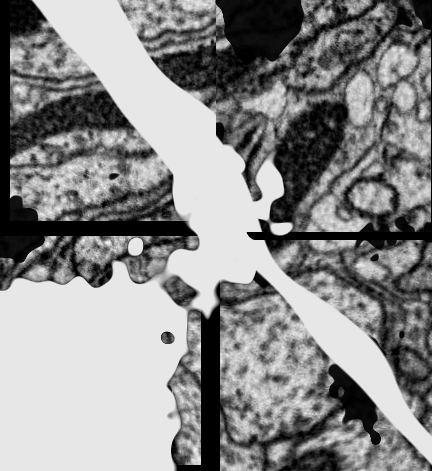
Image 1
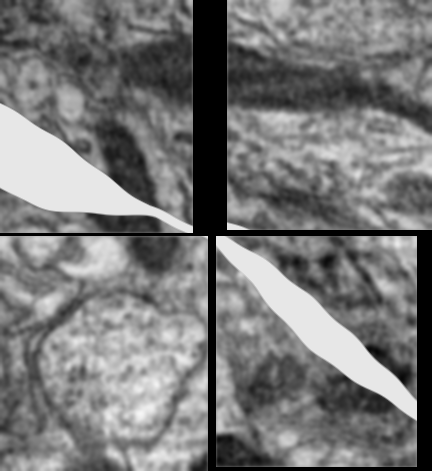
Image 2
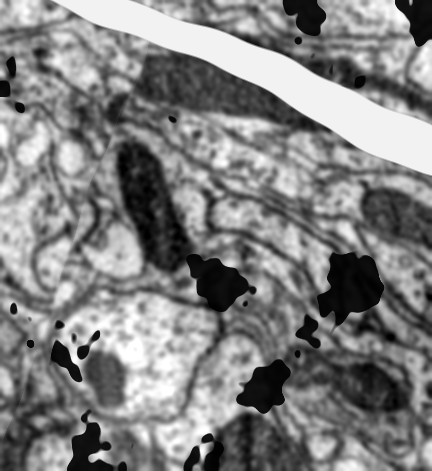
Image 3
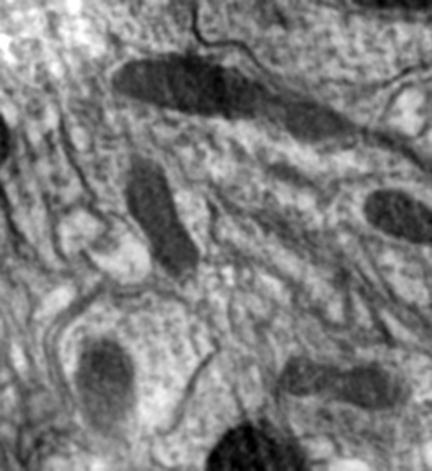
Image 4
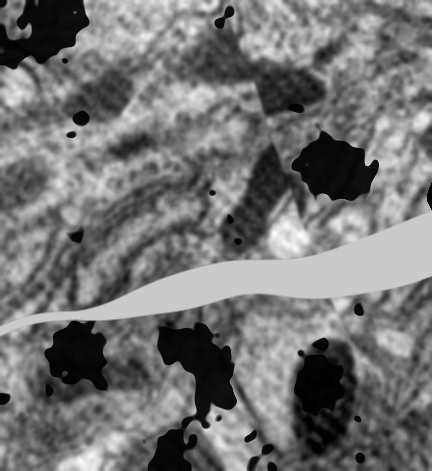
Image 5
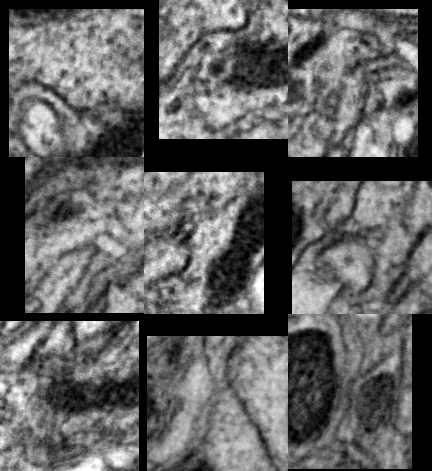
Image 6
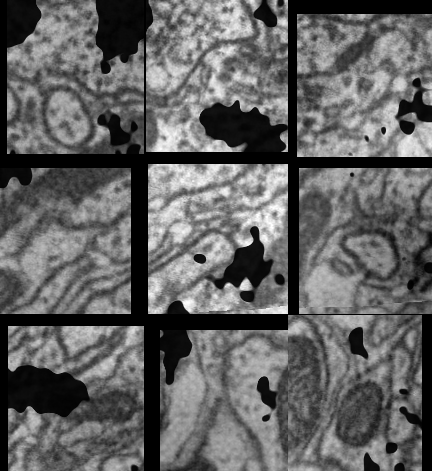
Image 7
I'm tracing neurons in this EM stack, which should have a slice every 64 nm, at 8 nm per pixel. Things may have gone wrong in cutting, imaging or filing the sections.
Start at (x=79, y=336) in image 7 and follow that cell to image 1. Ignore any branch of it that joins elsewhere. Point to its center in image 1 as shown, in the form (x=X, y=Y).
(x=95, y=249)

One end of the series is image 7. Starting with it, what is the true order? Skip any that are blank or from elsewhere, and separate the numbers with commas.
7, 6, 5, 4, 3, 2, 1

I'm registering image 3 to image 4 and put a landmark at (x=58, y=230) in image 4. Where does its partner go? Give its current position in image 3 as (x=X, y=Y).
(x=45, y=265)

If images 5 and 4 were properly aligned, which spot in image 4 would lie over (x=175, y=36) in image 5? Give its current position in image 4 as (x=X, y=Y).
(x=244, y=68)

